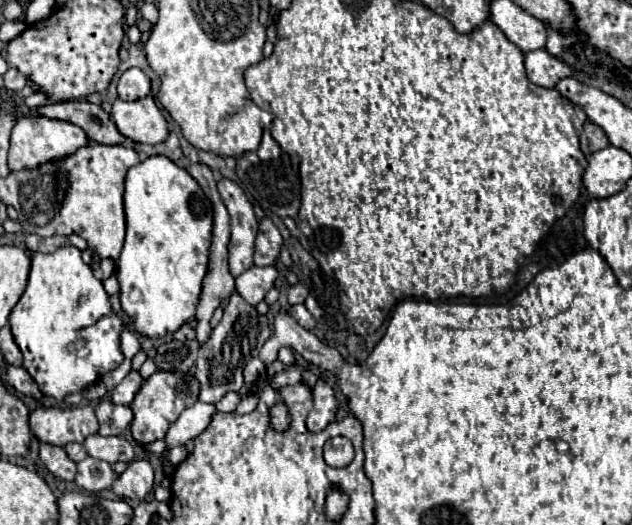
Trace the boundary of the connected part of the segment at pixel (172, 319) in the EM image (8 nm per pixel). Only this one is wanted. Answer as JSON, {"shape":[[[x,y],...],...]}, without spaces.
{"shape":[[[155,155],[127,171],[125,177],[125,219],[127,237],[117,259],[117,281],[121,285],[121,307],[133,319],[135,331],[147,337],[175,333],[191,321],[197,311],[201,283],[209,271],[209,247],[213,231],[213,209],[197,181],[171,159]]]}

